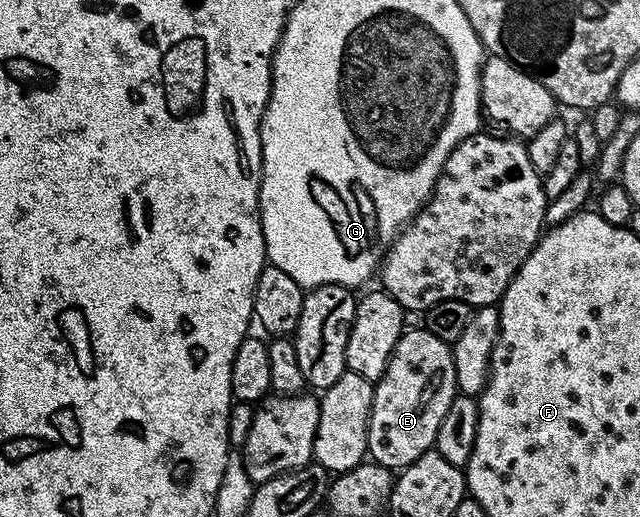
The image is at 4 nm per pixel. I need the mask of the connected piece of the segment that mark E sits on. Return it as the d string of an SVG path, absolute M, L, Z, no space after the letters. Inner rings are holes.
M426 327L418 328L404 331L397 347L393 347L393 355L385 371L379 376L379 380L374 382L375 394L367 428L367 451L374 464L392 471L409 467L409 463L421 459L421 455L432 452L441 419L445 419L445 411L449 411L453 399L457 396L451 345L437 339L437 335L433 335Z

